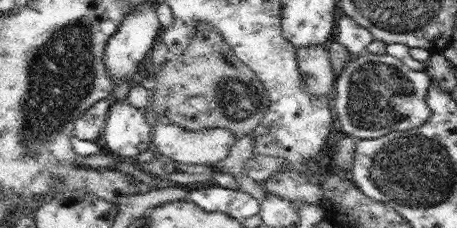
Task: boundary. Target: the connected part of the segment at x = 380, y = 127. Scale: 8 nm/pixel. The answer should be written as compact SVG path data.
M363 52L349 60L334 84L335 118L341 130L360 139L375 139L393 131L419 128L430 119L426 93L432 80L424 71L413 71L390 54Z

